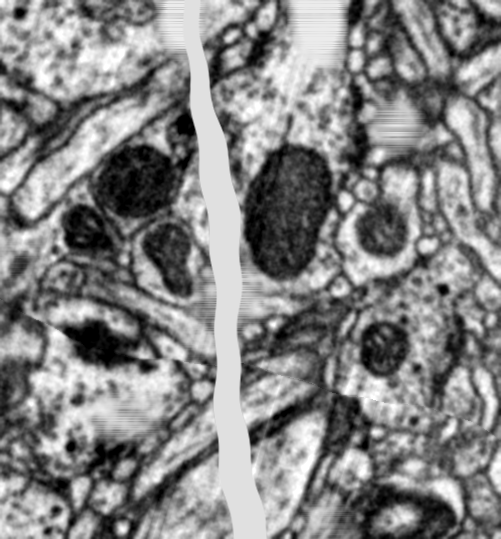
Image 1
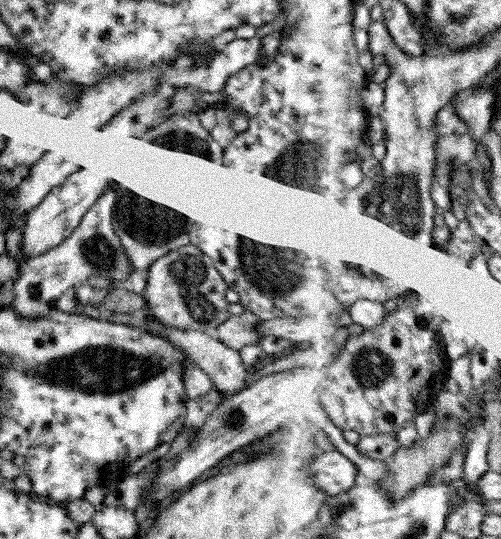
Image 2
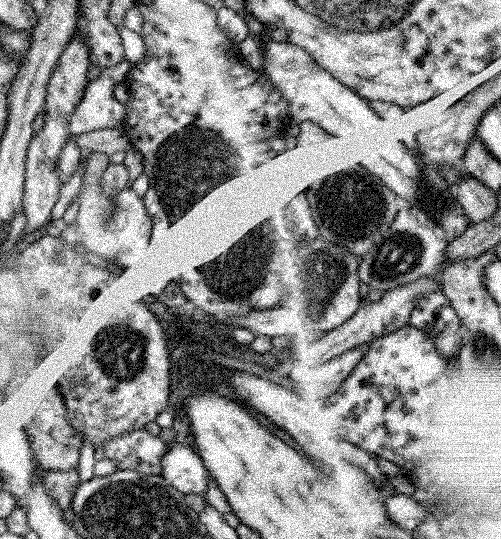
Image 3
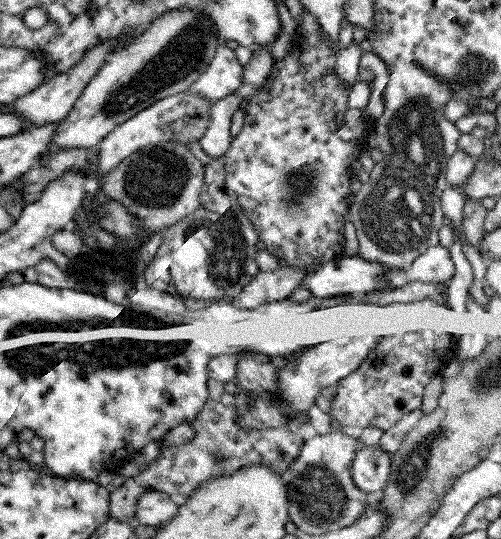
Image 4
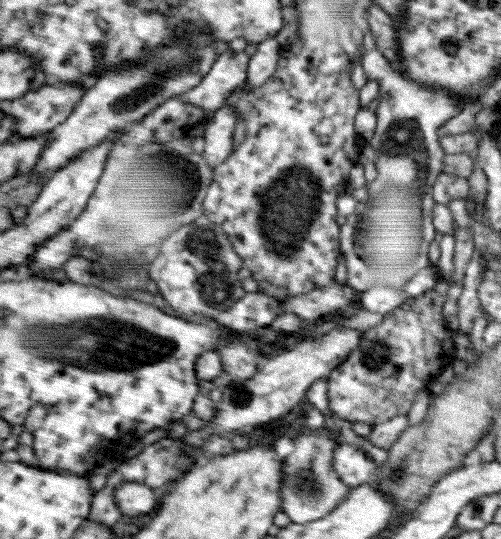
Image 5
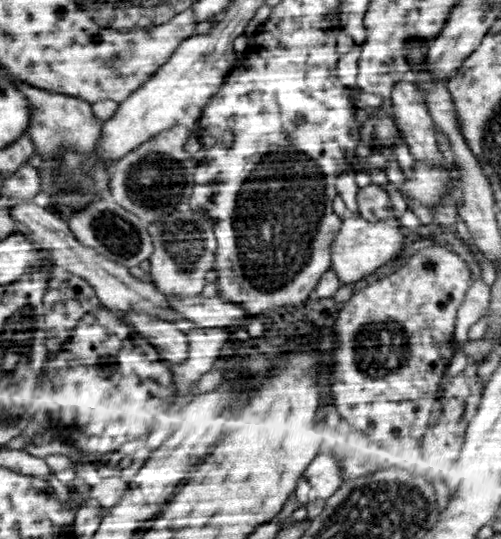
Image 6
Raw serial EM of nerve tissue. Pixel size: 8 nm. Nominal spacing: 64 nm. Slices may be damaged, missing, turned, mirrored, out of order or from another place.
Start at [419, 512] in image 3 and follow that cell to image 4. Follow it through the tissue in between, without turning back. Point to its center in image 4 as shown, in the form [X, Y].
[152, 509]

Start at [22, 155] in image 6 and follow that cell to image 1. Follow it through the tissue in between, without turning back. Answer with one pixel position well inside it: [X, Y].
[9, 135]

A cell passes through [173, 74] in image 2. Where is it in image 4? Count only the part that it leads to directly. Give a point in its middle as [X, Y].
[223, 77]

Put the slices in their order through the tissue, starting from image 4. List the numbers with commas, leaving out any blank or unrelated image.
4, 5, 2, 1, 3, 6

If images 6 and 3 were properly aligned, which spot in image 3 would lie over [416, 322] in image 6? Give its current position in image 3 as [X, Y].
[69, 310]

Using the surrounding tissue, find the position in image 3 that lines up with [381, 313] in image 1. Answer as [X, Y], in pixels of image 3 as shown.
[124, 319]

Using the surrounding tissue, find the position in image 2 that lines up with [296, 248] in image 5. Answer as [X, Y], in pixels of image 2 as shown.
[289, 276]

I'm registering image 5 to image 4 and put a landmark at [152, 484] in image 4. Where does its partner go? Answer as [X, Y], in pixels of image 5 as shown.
[143, 478]

